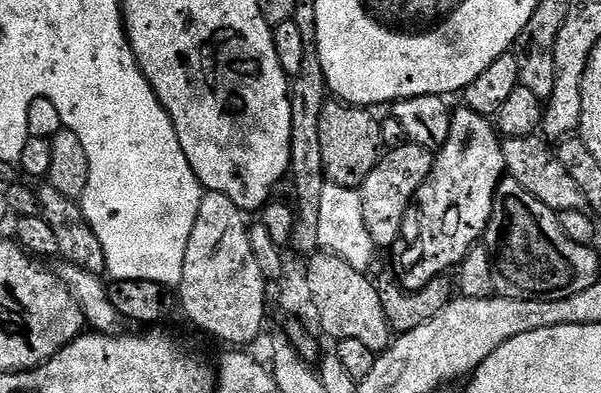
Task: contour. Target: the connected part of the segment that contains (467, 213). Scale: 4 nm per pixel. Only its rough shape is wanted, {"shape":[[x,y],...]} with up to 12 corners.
{"shape":[[455,107],[416,197],[419,292],[485,237],[506,175],[497,127]]}

